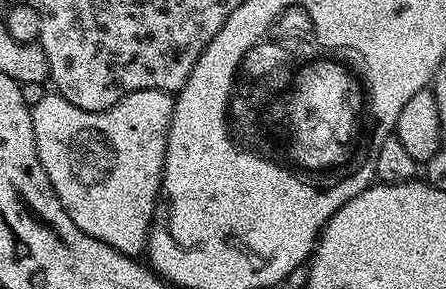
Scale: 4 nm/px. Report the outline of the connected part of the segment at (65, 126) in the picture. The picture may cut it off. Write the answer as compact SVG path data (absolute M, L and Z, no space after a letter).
M139 90L138 92L132 92L130 96L123 97L113 108L108 108L102 112L88 112L87 110L79 110L79 106L67 102L59 95L47 94L43 98L43 102L39 102L39 106L31 109L37 153L41 159L42 166L45 167L45 172L49 175L51 186L55 190L59 202L67 210L71 222L75 222L75 226L79 226L79 230L91 234L91 238L95 238L99 242L107 242L107 246L119 250L124 256L140 257L146 251L149 242L149 227L153 224L155 209L159 204L161 178L165 174L165 147L167 146L169 127L173 117L173 101L174 97L168 92Z

